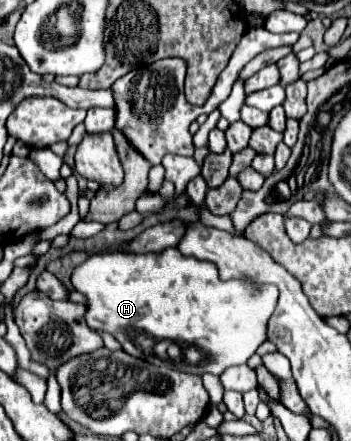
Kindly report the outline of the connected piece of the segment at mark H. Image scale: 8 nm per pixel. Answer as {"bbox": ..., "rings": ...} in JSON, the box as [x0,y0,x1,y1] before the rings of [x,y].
{"bbox":[72,247,278,375],"rings":[[[170,247],[162,253],[146,253],[146,255],[130,255],[130,253],[100,253],[92,255],[72,273],[72,285],[76,291],[84,293],[90,301],[86,311],[86,323],[94,331],[106,331],[114,335],[122,349],[132,357],[152,361],[154,365],[164,365],[164,359],[150,353],[150,341],[168,339],[176,343],[188,343],[198,347],[204,353],[204,361],[198,365],[186,365],[184,371],[188,373],[212,373],[222,375],[224,369],[232,365],[246,363],[256,349],[268,339],[266,327],[268,319],[278,301],[278,289],[272,285],[256,285],[248,279],[228,279],[222,281],[218,277],[216,265],[208,261],[196,261],[194,257],[184,257],[178,249]]]}

